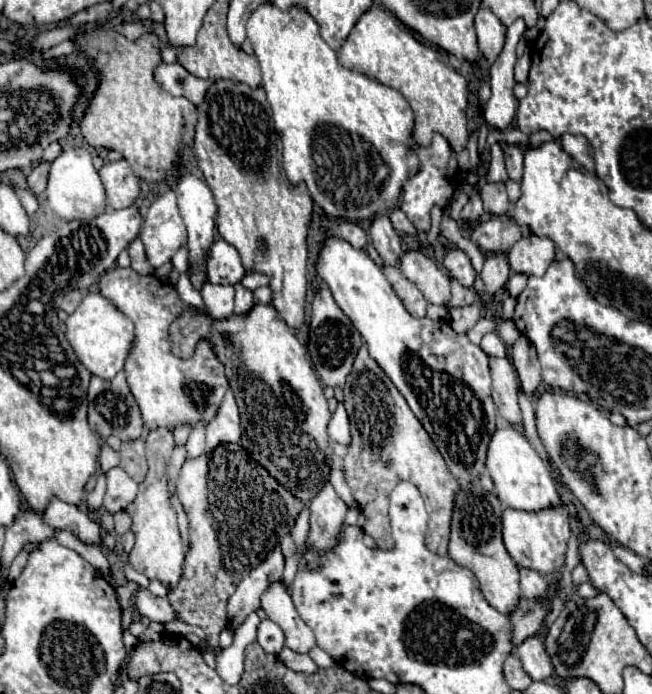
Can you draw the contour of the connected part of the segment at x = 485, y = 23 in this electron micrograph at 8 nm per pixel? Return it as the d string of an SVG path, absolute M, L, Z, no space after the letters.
M480 9L476 13L476 35L478 35L478 47L488 63L494 63L494 59L502 51L502 43L506 41L506 27L500 23L500 19L490 9Z

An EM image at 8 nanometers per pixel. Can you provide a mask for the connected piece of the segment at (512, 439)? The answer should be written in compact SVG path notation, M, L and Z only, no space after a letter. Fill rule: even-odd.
M510 425L496 429L490 437L490 447L486 451L486 469L490 471L498 497L502 497L504 503L512 509L538 511L562 503L550 465L542 461L528 439Z

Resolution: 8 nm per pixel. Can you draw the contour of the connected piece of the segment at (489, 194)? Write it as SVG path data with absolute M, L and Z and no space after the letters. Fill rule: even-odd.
M484 183L482 191L482 201L484 201L484 211L490 215L502 215L510 211L510 201L506 195L504 183Z

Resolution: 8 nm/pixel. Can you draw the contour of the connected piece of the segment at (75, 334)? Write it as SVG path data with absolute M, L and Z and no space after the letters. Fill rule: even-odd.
M90 291L76 307L76 311L68 315L66 339L72 345L74 353L78 355L80 363L92 375L98 375L102 379L112 379L118 371L124 369L124 361L134 339L134 325L122 311L118 311L98 291Z

